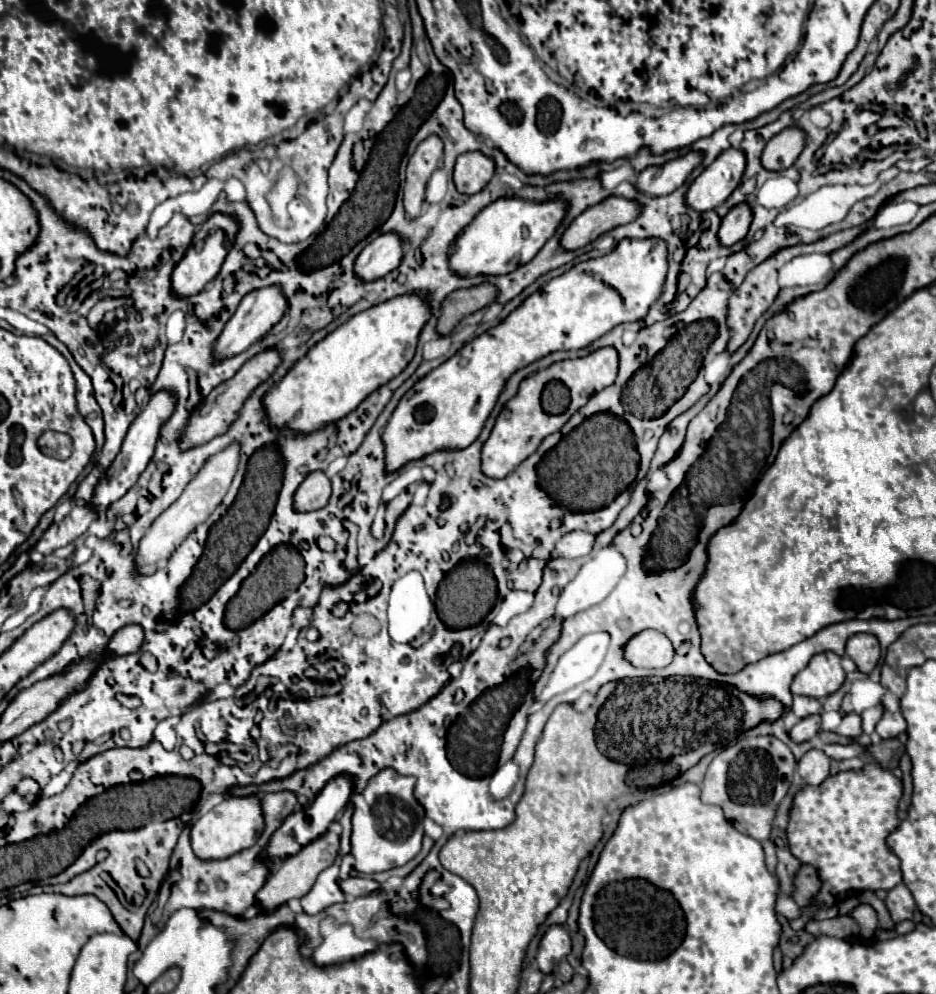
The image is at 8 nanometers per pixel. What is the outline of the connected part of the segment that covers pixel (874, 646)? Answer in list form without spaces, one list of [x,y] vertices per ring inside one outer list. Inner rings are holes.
[[[867,633],[853,635],[845,645],[845,655],[857,665],[857,671],[871,673],[879,661],[879,655],[881,655],[879,641]]]

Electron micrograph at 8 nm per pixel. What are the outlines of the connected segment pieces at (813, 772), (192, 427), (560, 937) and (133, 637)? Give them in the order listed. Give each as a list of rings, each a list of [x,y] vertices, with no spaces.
[[[811,749],[799,761],[797,773],[805,785],[819,785],[829,777],[829,757],[823,751]]]
[[[265,349],[261,353],[257,353],[255,357],[251,357],[233,379],[229,379],[227,383],[221,383],[219,387],[215,387],[211,391],[211,395],[207,395],[203,399],[203,403],[191,413],[189,425],[185,427],[183,435],[181,435],[181,447],[195,447],[195,445],[203,445],[207,441],[211,441],[217,435],[223,435],[231,423],[239,417],[239,409],[243,407],[245,399],[255,391],[255,387],[259,387],[263,381],[267,381],[271,377],[271,373],[279,367],[281,363],[281,353],[277,349]]]
[[[553,925],[541,939],[535,965],[543,975],[549,975],[555,971],[555,965],[569,953],[571,953],[571,939],[567,931],[561,925]]]
[[[125,625],[109,639],[109,643],[105,647],[105,655],[137,653],[141,643],[143,643],[143,627],[141,625]]]

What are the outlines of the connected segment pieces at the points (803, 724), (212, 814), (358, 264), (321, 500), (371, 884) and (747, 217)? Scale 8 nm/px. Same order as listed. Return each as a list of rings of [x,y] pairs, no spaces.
[[[809,715],[807,719],[801,719],[801,721],[789,731],[789,735],[791,735],[793,741],[803,743],[803,741],[813,739],[819,731],[821,731],[821,717],[819,717],[819,715]]]
[[[227,797],[223,803],[215,805],[211,811],[201,815],[191,827],[191,849],[203,861],[227,859],[255,843],[263,831],[263,815],[259,797]]]
[[[391,231],[379,235],[375,241],[371,241],[357,257],[355,261],[355,273],[361,279],[379,279],[393,269],[399,267],[403,259],[403,247],[405,247],[405,237]]]
[[[313,471],[307,479],[299,485],[293,497],[293,509],[297,513],[315,511],[327,505],[331,497],[331,481],[323,471]]]
[[[349,877],[349,879],[339,879],[337,881],[341,891],[345,895],[351,895],[351,897],[359,897],[359,895],[369,895],[377,889],[381,889],[381,885],[369,877]]]
[[[749,203],[735,205],[723,217],[723,223],[721,223],[721,229],[719,229],[719,241],[723,245],[727,245],[727,247],[733,245],[735,241],[741,241],[747,235],[747,231],[749,231],[751,219],[753,219],[753,213],[751,213],[751,205]]]

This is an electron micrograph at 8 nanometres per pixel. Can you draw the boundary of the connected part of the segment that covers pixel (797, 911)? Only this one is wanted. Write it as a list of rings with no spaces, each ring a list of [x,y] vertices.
[[[779,895],[779,897],[777,897],[777,913],[785,915],[787,919],[797,919],[797,917],[801,917],[803,909],[801,909],[791,897]]]

